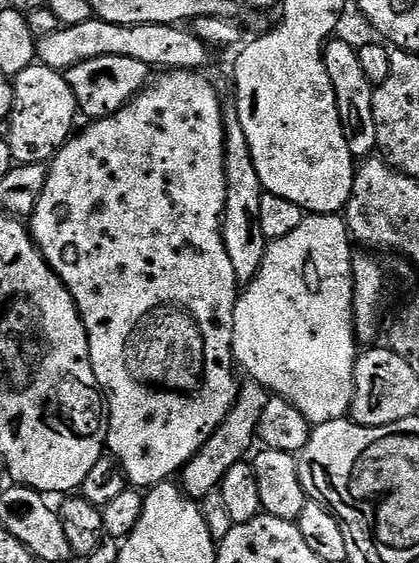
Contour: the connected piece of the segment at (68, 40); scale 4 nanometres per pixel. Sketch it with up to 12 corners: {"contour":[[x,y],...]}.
{"contour":[[95,16],[41,38],[42,65],[64,72],[107,55],[203,70],[211,50],[176,25]]}

